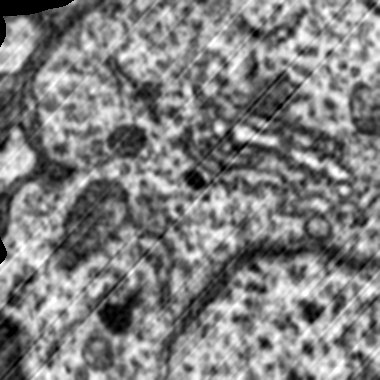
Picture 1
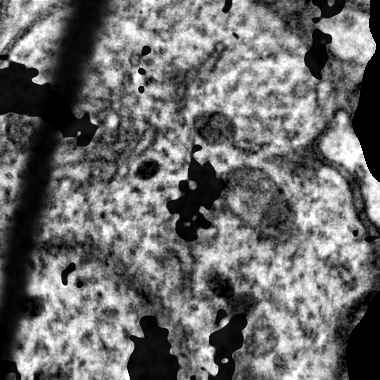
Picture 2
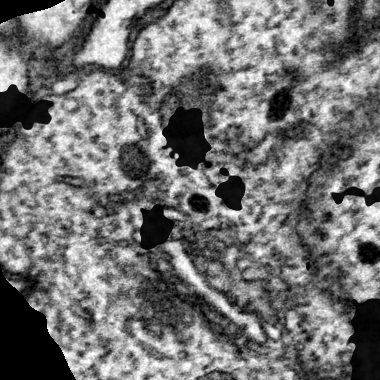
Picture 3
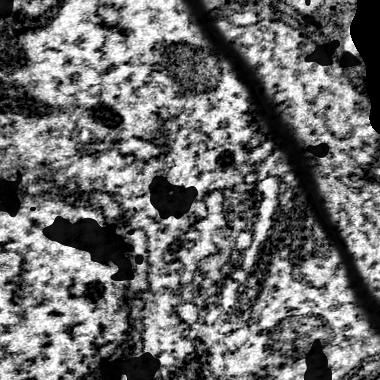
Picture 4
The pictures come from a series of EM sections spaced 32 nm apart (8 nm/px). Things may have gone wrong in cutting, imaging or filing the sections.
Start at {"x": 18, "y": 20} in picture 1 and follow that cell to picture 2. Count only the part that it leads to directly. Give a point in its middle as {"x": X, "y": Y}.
{"x": 357, "y": 37}

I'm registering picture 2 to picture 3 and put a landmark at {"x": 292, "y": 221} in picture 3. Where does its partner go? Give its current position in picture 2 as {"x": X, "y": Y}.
{"x": 88, "y": 247}

